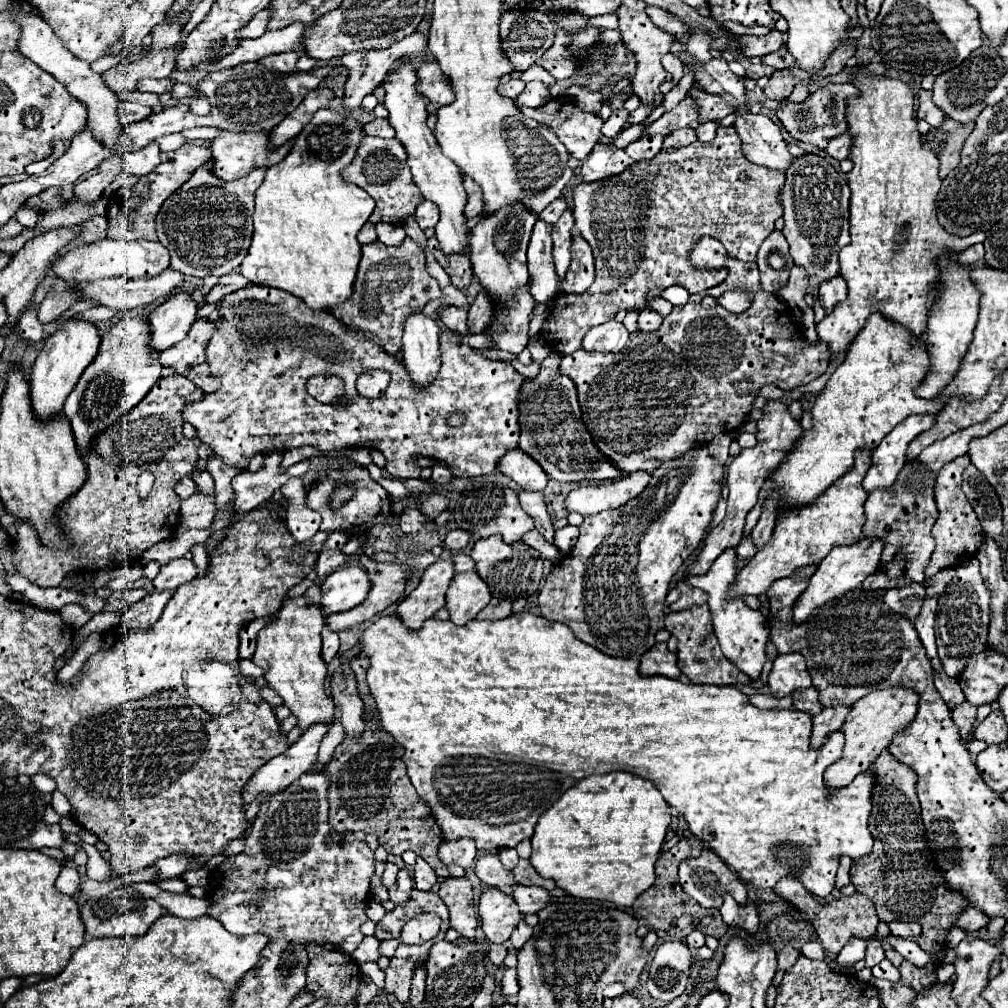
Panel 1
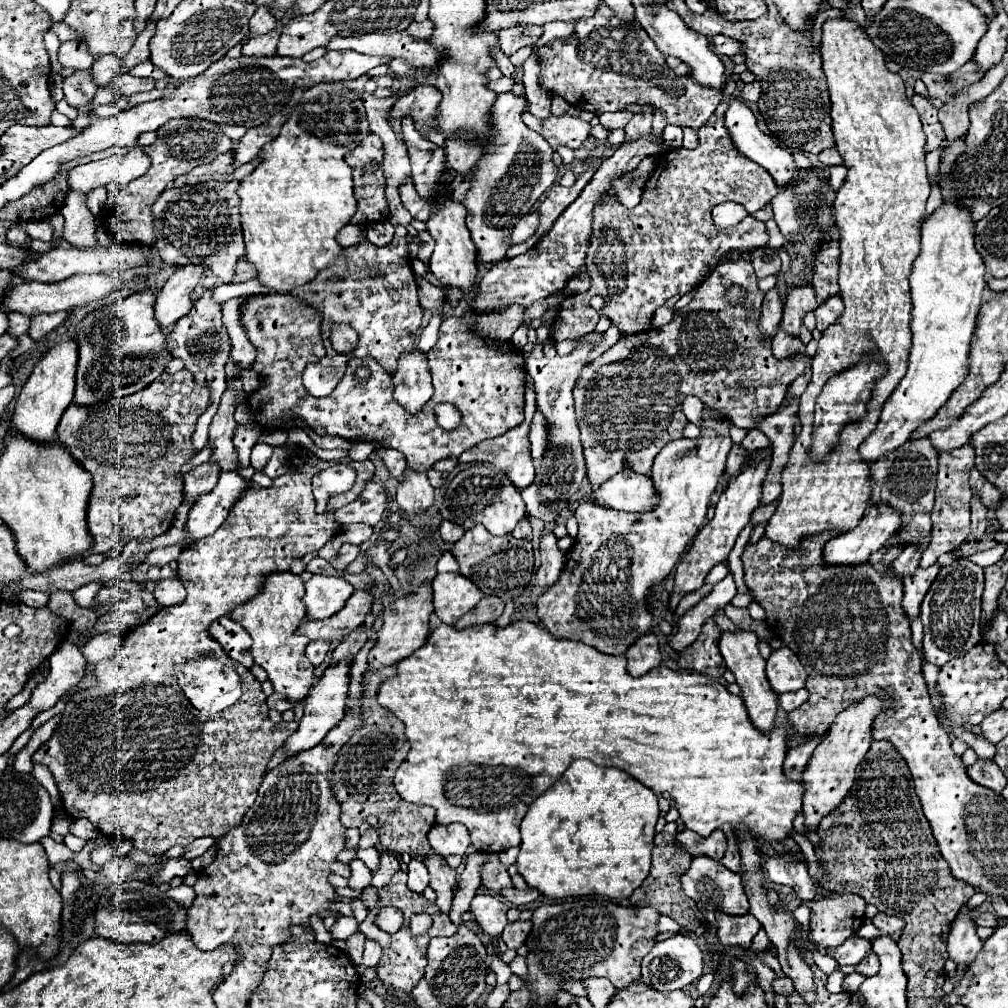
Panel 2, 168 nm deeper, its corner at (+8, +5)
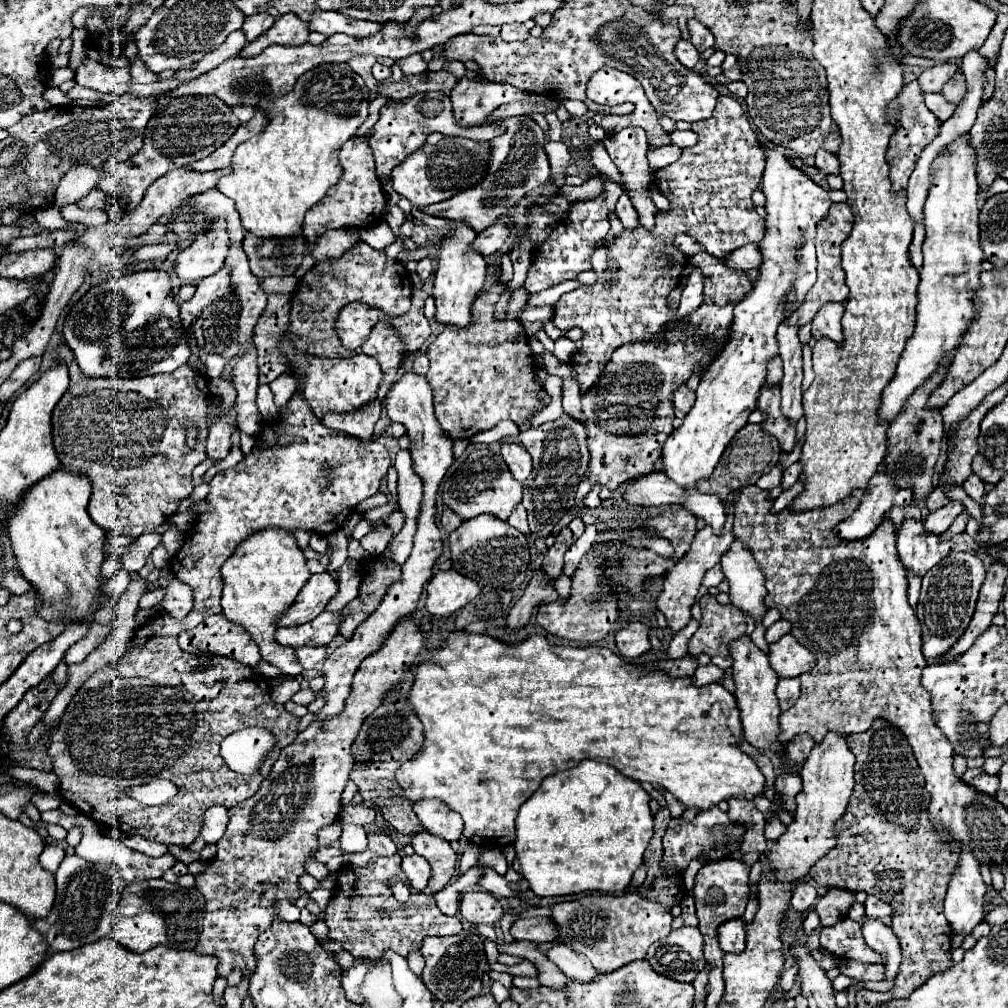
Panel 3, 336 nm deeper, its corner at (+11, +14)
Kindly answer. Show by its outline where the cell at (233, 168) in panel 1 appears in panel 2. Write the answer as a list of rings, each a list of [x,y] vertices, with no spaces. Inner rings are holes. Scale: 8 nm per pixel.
[[[226,152],[226,154],[220,154],[214,162],[210,164],[204,164],[204,166],[198,166],[194,170],[190,170],[190,174],[182,174],[182,178],[176,178],[172,182],[172,188],[182,188],[182,186],[194,186],[194,184],[202,184],[202,182],[210,182],[210,180],[216,180],[216,182],[230,182],[230,180],[242,180],[246,174],[250,174],[256,166],[258,166],[258,158],[254,158],[252,162],[240,166],[240,168],[234,168],[232,166],[232,152]]]

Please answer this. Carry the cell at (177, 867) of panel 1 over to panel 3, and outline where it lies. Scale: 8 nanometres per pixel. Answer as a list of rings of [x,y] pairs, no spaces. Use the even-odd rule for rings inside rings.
[[[213,805],[203,813],[203,829],[199,837],[207,843],[217,843],[227,827],[227,809]]]

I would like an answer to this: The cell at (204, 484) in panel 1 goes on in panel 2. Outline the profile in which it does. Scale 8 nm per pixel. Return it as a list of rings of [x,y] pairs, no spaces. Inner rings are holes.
[[[204,290],[204,294],[194,302],[192,310],[176,322],[174,330],[168,334],[168,350],[170,350],[170,354],[174,358],[184,360],[186,370],[190,370],[192,374],[196,374],[196,372],[204,372],[206,374],[206,384],[210,388],[212,404],[198,418],[198,426],[196,426],[196,432],[194,432],[194,448],[202,450],[208,444],[210,418],[216,414],[220,396],[226,390],[224,366],[226,366],[228,356],[230,356],[230,336],[226,332],[226,326],[222,324],[222,306],[212,298],[212,290]]]

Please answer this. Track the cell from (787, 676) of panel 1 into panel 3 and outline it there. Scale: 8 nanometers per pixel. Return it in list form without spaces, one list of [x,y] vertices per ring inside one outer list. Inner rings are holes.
[[[783,635],[777,643],[769,645],[769,663],[771,669],[781,677],[799,677],[815,667],[815,657],[791,635]]]

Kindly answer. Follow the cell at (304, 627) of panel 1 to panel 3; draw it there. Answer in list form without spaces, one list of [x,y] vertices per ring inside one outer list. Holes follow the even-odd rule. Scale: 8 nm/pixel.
[[[263,529],[251,535],[243,543],[239,543],[235,553],[223,565],[221,575],[223,575],[223,597],[221,597],[223,615],[251,633],[253,641],[259,645],[261,657],[267,663],[271,663],[285,675],[291,677],[299,675],[303,667],[295,655],[295,647],[277,645],[273,637],[277,631],[279,617],[283,617],[289,611],[301,587],[311,577],[311,573],[305,567],[303,551],[297,547],[295,537],[291,537],[291,533],[283,529]]]

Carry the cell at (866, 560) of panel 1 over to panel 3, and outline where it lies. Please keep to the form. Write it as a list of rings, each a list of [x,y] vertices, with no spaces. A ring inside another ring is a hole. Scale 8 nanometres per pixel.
[[[883,471],[869,481],[869,489],[859,507],[841,521],[833,533],[843,541],[859,541],[869,537],[887,519],[893,507],[907,507],[911,503],[911,489],[895,489],[891,477],[883,477]]]

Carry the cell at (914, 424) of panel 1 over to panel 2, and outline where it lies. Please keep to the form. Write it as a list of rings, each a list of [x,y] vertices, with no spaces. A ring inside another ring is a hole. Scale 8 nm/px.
[[[942,204],[922,224],[922,250],[910,274],[910,328],[914,338],[908,372],[884,402],[878,426],[860,446],[866,462],[876,462],[900,448],[920,424],[946,404],[970,370],[970,344],[978,324],[982,290],[986,288],[986,266],[974,246],[974,226],[970,210],[954,204]]]

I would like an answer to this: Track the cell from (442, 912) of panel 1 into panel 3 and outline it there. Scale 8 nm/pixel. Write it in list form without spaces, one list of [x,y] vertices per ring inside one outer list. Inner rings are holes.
[[[393,855],[393,857],[377,857],[367,867],[343,865],[343,875],[337,883],[339,891],[327,905],[325,923],[329,927],[329,939],[341,941],[343,947],[345,947],[345,939],[351,941],[347,945],[347,951],[353,957],[379,961],[379,957],[383,957],[385,951],[395,951],[407,957],[409,953],[421,949],[423,937],[455,935],[463,929],[459,917],[449,917],[439,911],[433,895],[423,895],[421,891],[411,889],[411,897],[407,903],[399,903],[393,897],[391,887],[383,881],[389,881],[391,877],[403,877],[399,863],[401,857]],[[377,907],[383,907],[383,913],[377,913]]]

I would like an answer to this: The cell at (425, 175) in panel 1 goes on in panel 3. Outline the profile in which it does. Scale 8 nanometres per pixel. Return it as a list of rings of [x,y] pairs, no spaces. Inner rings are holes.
[[[457,221],[455,229],[435,243],[433,259],[437,261],[437,271],[433,277],[433,297],[437,305],[435,317],[439,323],[445,323],[445,325],[451,323],[451,325],[463,327],[463,325],[469,325],[471,321],[471,303],[481,291],[487,275],[487,263],[483,255],[479,255],[471,247],[475,237],[477,233],[471,227],[467,227],[465,221]]]

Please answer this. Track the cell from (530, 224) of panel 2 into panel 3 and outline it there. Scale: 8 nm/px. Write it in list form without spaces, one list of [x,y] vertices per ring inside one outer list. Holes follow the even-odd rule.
[[[495,223],[491,227],[487,227],[485,231],[481,231],[475,239],[475,249],[479,249],[479,253],[483,253],[485,257],[491,253],[497,253],[501,249],[501,245],[511,237],[513,227],[511,225],[503,225],[503,223]]]

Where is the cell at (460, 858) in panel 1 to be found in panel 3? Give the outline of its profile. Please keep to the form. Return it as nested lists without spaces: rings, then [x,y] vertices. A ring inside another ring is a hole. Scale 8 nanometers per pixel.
[[[423,799],[413,805],[421,825],[431,835],[437,835],[447,841],[457,841],[463,831],[463,821],[459,813],[447,809],[439,799]]]

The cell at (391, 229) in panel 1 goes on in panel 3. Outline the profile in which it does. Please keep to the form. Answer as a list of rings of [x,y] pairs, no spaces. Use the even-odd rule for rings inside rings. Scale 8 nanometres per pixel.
[[[381,221],[375,227],[365,227],[360,231],[360,241],[367,243],[377,250],[385,249],[387,245],[391,245],[395,239],[395,235],[391,233],[387,221]]]

